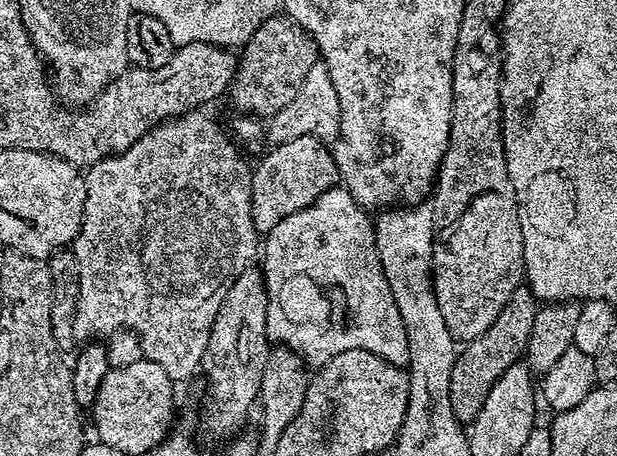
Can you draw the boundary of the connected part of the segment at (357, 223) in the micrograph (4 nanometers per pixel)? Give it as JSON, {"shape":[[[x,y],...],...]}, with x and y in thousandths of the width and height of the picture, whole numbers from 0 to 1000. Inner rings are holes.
{"shape":[[[558,408],[536,410],[506,454],[476,465],[433,507],[425,524],[425,577],[426,568],[425,601],[434,654],[431,721],[442,754],[459,757],[485,779],[506,809],[522,807],[551,774],[569,770],[592,770],[647,809],[661,805],[665,757],[658,713],[652,713],[652,686],[639,669],[639,643],[632,643],[613,564],[605,478],[579,454]]]}

